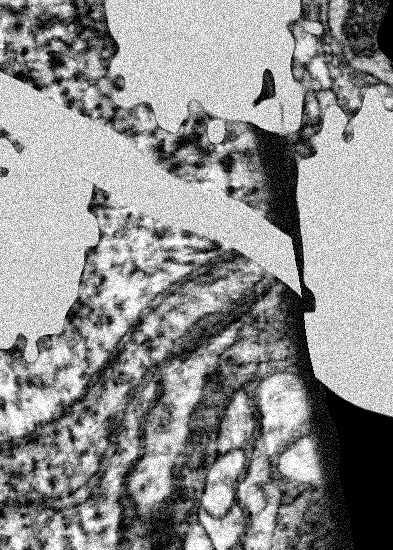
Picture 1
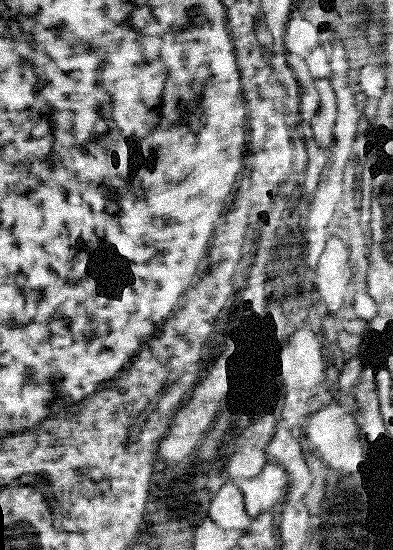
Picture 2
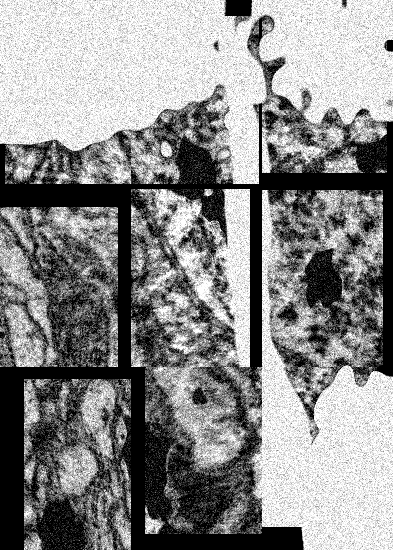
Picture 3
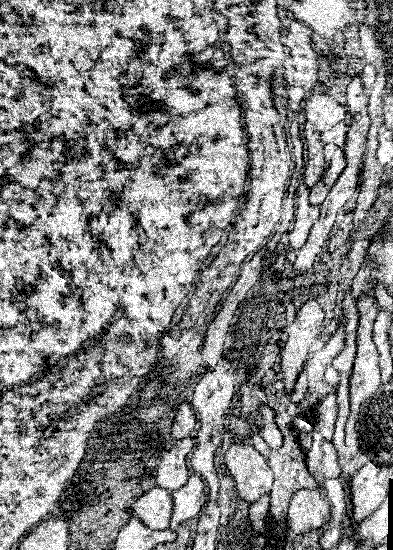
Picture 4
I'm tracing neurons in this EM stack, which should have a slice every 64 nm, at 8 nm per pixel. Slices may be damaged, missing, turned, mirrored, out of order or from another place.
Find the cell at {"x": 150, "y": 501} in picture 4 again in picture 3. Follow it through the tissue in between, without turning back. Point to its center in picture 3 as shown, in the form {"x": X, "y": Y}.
{"x": 150, "y": 528}

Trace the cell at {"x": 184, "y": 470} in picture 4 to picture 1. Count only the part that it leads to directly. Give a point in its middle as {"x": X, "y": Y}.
{"x": 218, "y": 494}

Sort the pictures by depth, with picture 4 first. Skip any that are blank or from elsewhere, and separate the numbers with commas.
4, 2, 3, 1

